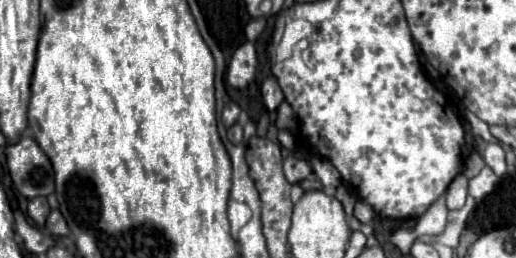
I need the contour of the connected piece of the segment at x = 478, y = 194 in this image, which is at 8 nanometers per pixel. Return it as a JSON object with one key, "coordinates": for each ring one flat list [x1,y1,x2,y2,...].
{"coordinates":[[483,167,481,173,469,181,469,195,475,197,477,201,483,199,485,195,489,195,495,189,497,181,499,181,499,177,493,173,493,169]]}

